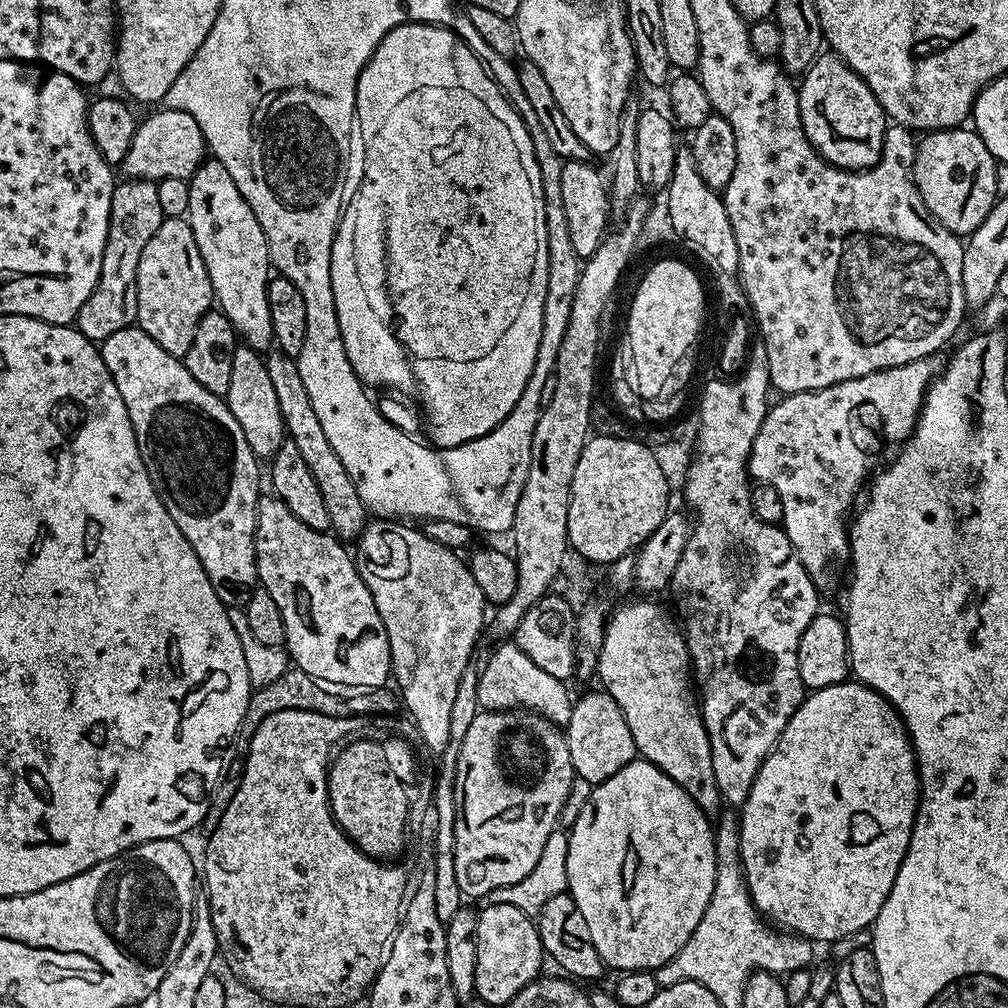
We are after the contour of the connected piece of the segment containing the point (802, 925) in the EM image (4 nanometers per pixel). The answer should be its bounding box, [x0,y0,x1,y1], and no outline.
[738,682,920,942]

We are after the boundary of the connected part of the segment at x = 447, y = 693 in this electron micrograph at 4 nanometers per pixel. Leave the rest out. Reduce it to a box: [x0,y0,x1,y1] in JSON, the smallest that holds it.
[354,518,486,749]

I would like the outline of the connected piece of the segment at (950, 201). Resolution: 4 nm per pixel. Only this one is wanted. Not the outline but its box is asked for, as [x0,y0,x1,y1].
[912,126,998,238]

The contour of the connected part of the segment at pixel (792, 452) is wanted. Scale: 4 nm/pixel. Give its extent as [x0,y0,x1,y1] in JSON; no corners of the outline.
[748,354,946,589]

